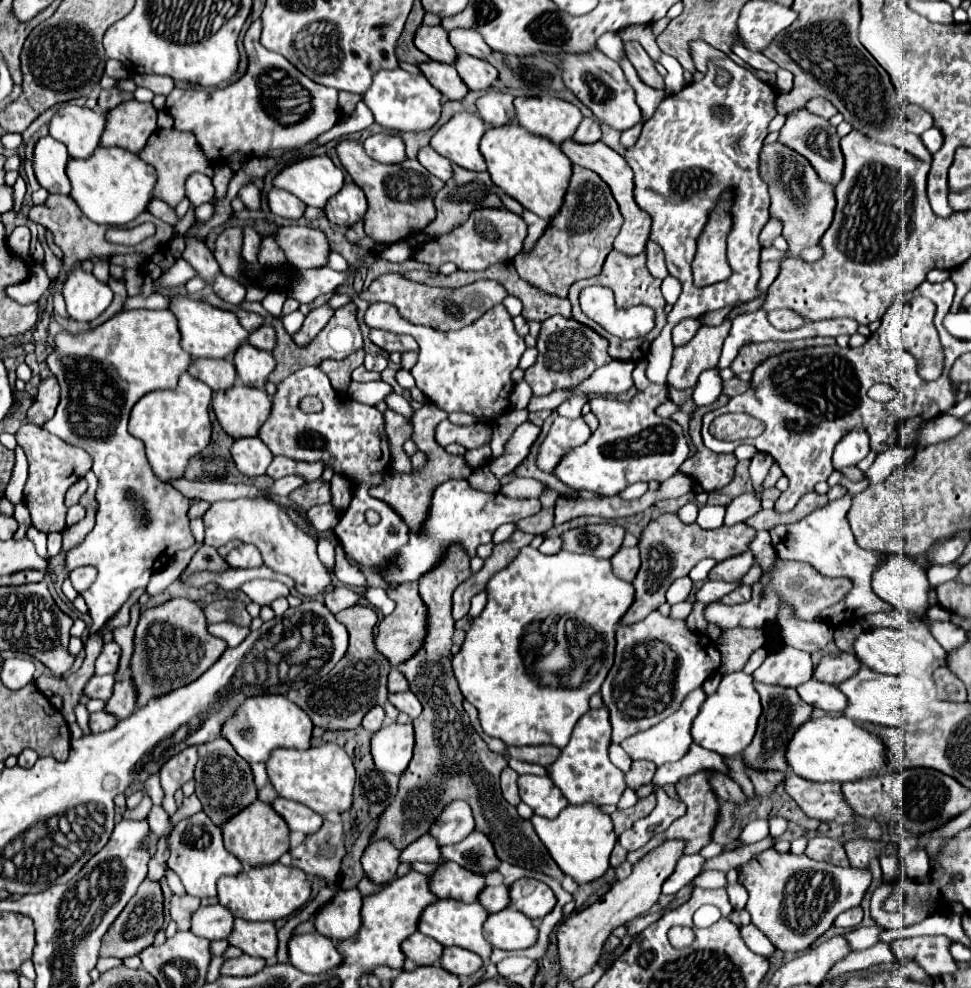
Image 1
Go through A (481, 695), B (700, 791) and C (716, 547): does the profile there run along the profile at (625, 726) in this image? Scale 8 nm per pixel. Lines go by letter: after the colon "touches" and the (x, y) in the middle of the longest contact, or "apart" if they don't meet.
A: touches (613, 658)
B: apart
C: touches (640, 620)

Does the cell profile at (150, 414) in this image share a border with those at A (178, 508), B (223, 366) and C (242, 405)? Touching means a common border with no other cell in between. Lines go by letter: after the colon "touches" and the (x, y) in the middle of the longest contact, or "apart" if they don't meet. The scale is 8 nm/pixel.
A: touches (140, 438)
B: touches (201, 381)
C: touches (211, 401)

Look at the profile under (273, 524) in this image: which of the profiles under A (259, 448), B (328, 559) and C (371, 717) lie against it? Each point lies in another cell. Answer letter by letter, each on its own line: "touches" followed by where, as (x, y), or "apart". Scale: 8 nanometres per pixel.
A: apart
B: touches (323, 565)
C: apart

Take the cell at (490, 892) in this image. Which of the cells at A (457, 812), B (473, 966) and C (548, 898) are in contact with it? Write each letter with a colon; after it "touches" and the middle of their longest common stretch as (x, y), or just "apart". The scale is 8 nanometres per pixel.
A: apart
B: apart
C: touches (509, 896)

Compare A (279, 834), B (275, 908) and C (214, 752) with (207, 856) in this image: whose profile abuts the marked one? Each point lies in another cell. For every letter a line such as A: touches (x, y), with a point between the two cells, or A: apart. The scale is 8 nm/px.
A: touches (230, 851)
B: touches (225, 875)
C: touches (211, 819)

